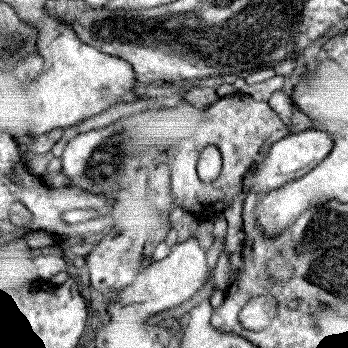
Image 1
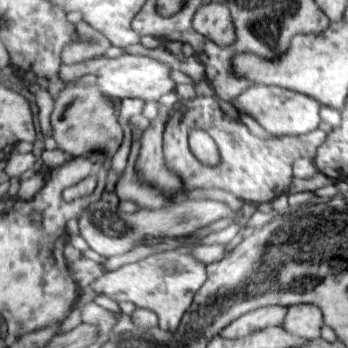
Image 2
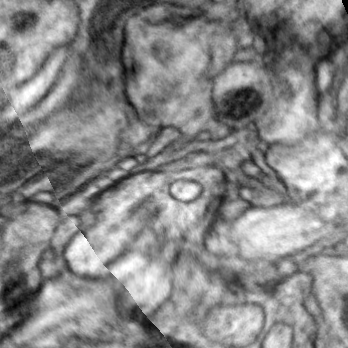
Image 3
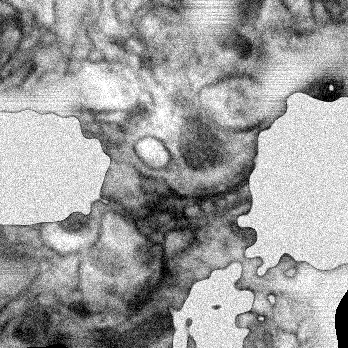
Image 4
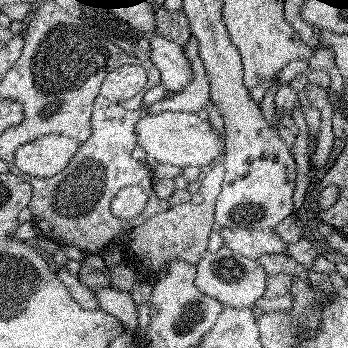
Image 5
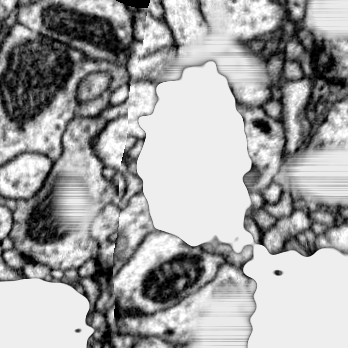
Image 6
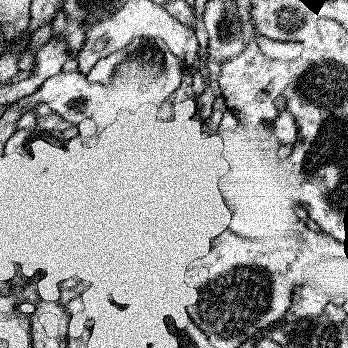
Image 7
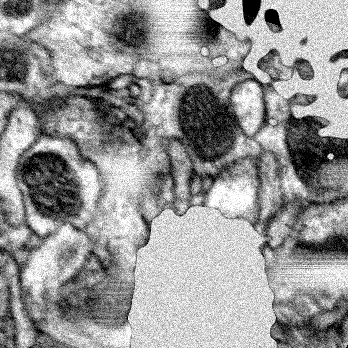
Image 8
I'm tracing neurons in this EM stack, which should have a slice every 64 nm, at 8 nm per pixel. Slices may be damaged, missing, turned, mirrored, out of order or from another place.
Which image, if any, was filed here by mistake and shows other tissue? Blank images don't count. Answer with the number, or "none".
none

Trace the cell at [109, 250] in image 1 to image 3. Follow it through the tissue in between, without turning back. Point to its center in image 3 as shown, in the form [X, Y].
[319, 178]

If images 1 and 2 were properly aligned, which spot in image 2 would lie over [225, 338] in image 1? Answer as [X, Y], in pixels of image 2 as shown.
[133, 5]

